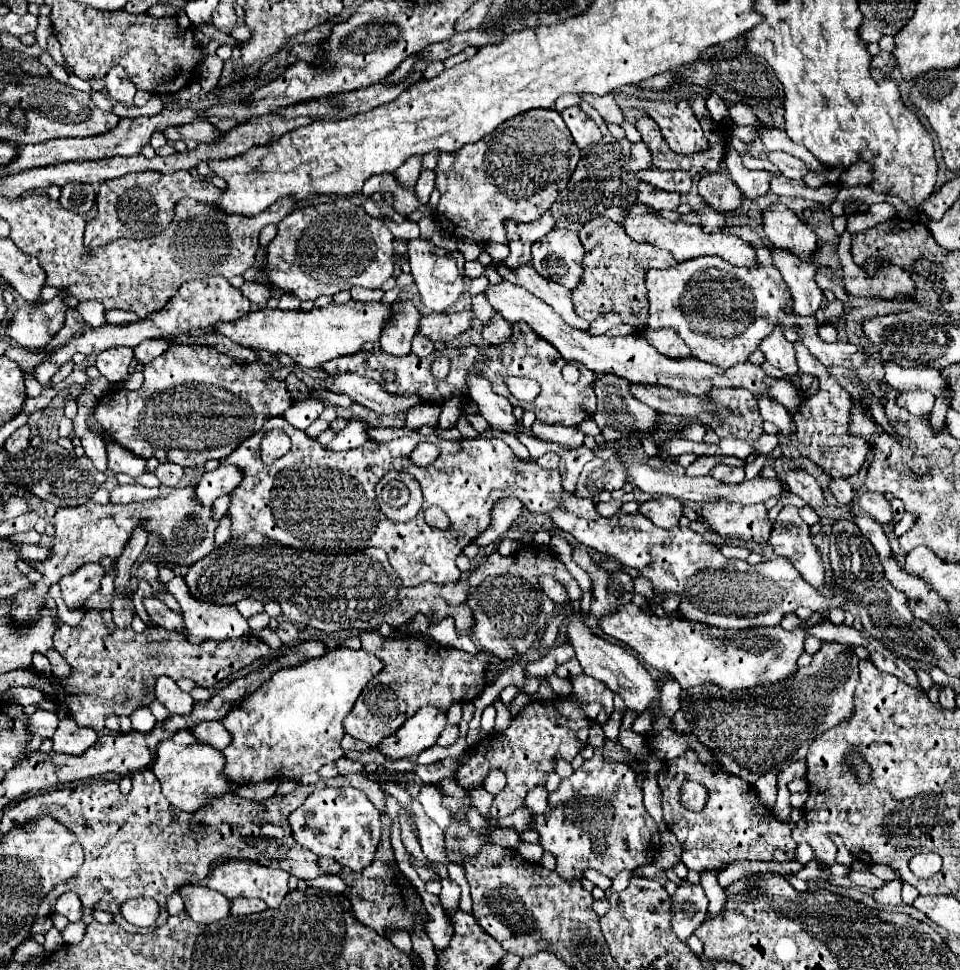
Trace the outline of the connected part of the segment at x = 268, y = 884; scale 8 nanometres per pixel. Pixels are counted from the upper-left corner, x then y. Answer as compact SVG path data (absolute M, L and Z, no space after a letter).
M224 859L212 867L212 873L208 877L208 887L214 891L220 891L226 899L236 899L236 897L258 897L266 901L268 907L276 909L280 907L284 895L290 891L288 889L288 873L282 869L272 869L266 865L260 865L256 861L248 859Z

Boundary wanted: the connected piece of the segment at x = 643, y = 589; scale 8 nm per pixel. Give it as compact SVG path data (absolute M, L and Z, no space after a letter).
M638 575L638 577L634 577L632 579L632 583L634 583L634 591L636 593L640 593L642 597L652 597L652 589L650 589L650 581L646 581L642 575Z

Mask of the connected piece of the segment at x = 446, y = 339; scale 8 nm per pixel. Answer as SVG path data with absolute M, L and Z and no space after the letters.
M464 309L460 313L432 313L422 315L418 333L428 337L432 343L452 343L460 333L464 333L472 325L472 309Z

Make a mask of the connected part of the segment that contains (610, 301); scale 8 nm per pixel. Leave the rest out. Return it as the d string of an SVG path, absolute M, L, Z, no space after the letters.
M598 217L588 221L580 229L580 239L586 249L584 255L584 275L578 289L574 289L574 307L578 315L586 321L594 321L598 315L608 311L622 313L624 323L632 325L636 333L644 333L646 325L646 287L644 273L650 267L666 269L674 267L676 261L670 251L654 247L652 243L636 243L626 235L626 229L620 223L614 223L606 217Z

